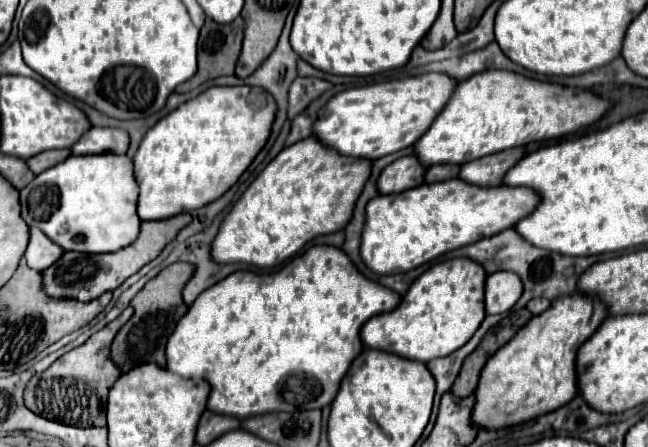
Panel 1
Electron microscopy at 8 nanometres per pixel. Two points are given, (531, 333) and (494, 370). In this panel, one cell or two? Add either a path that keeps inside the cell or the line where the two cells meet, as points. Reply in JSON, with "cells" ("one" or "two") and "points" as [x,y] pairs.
{"cells":"one","points":[[504,359]]}

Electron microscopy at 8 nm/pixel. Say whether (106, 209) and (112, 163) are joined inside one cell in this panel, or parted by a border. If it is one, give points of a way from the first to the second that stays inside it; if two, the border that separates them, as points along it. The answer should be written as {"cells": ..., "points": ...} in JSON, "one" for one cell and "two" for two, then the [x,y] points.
{"cells":"one","points":[[106,186]]}

